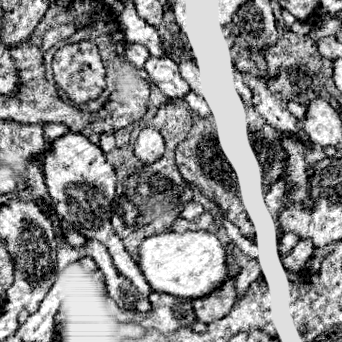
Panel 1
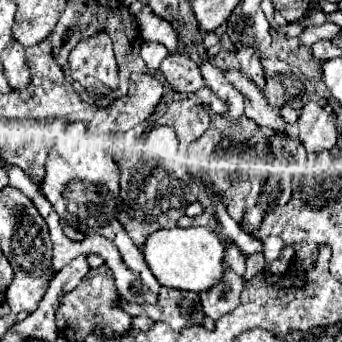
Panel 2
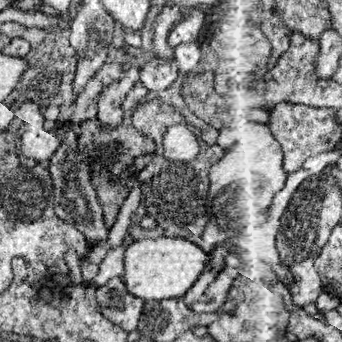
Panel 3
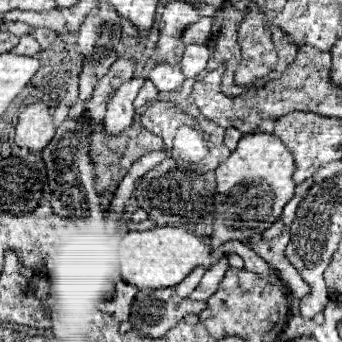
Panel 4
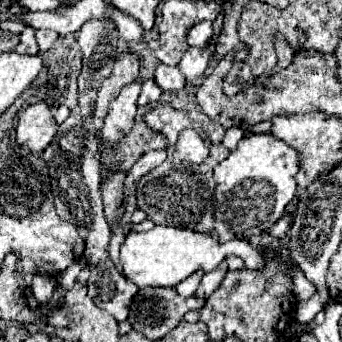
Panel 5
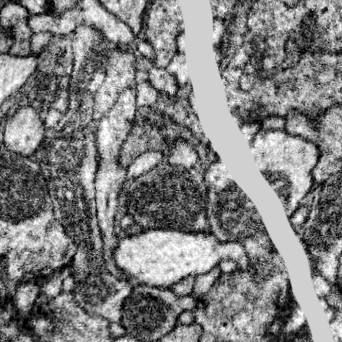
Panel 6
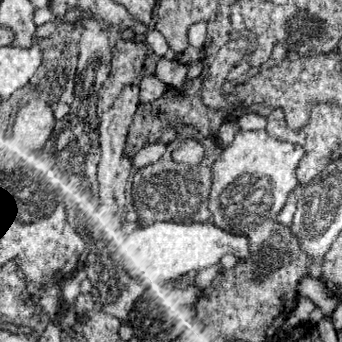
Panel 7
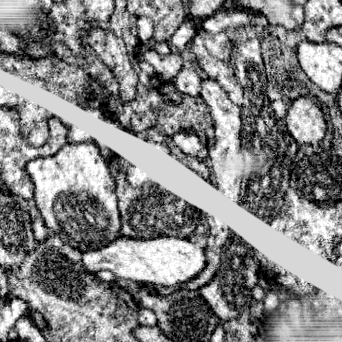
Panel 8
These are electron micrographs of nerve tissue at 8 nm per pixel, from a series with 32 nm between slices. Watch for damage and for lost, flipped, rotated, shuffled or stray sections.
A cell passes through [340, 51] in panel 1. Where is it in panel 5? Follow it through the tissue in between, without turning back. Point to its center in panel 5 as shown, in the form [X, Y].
[28, 45]

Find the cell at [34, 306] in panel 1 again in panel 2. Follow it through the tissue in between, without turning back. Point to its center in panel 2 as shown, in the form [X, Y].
[23, 236]

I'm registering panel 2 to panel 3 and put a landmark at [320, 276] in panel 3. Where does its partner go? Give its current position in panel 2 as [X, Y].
[7, 285]

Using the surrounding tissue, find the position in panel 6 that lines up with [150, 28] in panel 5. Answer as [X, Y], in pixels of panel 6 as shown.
[137, 32]

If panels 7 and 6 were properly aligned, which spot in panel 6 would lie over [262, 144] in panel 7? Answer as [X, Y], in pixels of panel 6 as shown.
[281, 143]

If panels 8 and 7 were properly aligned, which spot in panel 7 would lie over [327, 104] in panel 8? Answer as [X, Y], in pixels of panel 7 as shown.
[13, 106]

